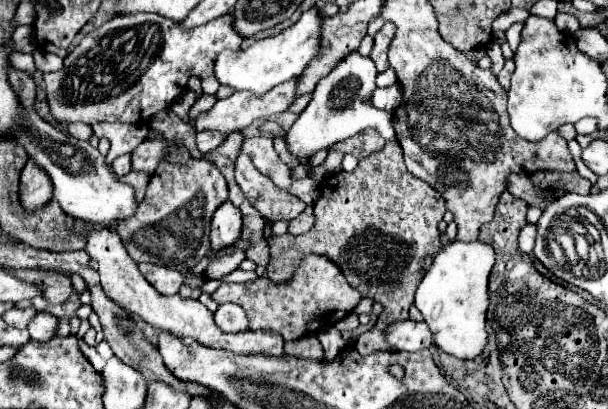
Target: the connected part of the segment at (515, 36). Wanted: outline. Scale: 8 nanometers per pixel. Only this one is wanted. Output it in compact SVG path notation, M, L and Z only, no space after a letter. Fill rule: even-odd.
M523 22L515 23L505 32L507 43L514 52L516 52L520 44L523 26Z

